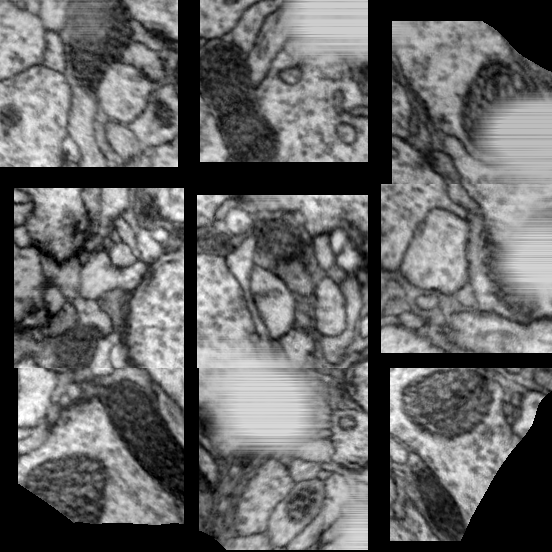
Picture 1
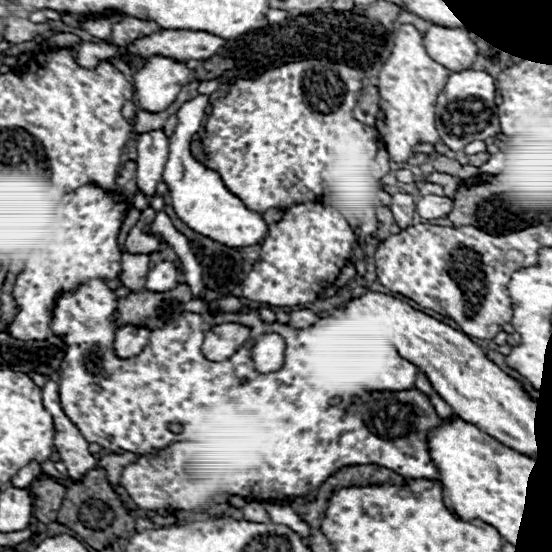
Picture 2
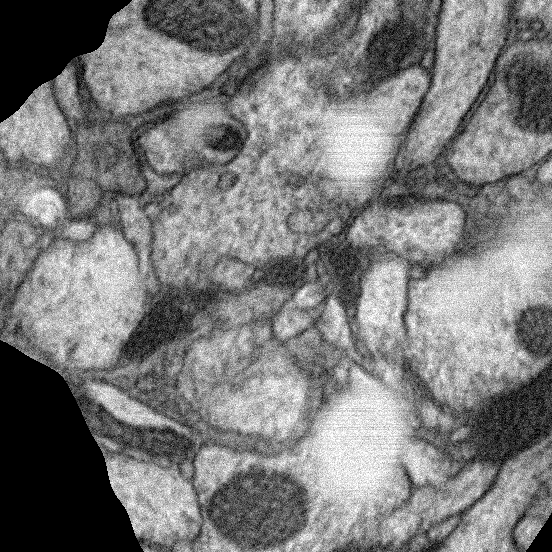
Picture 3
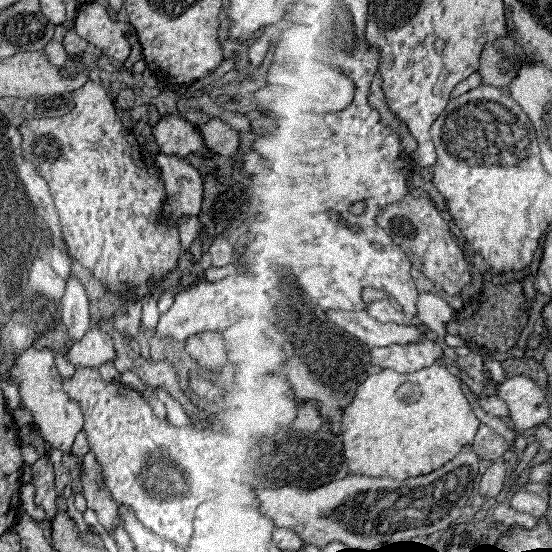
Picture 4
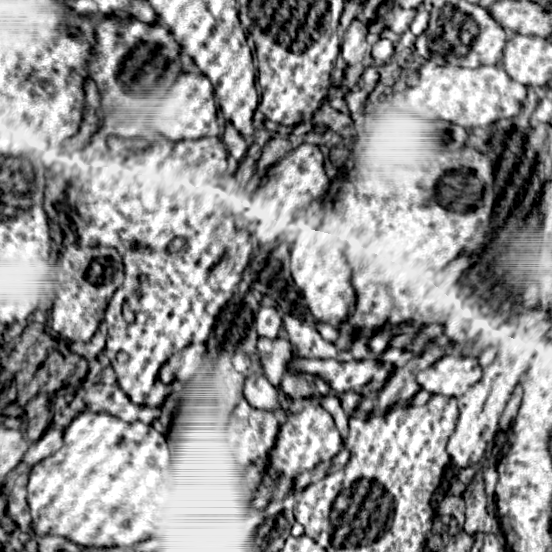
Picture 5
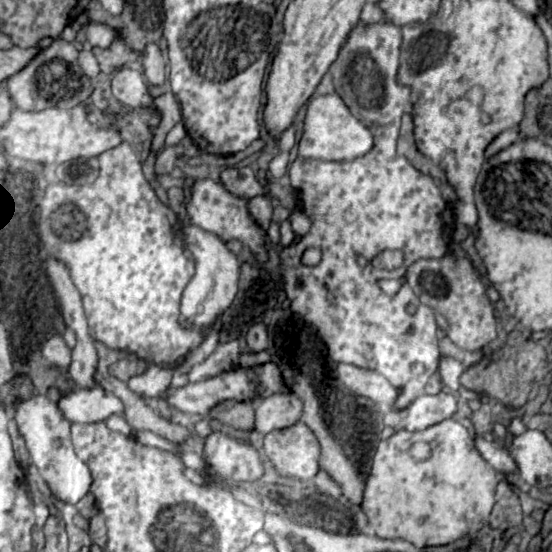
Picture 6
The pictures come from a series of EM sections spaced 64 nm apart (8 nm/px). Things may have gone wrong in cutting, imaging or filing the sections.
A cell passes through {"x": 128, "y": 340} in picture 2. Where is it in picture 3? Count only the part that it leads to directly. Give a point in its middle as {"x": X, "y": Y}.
{"x": 233, "y": 276}

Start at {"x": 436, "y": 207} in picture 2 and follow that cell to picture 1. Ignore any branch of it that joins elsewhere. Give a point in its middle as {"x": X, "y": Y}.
{"x": 397, "y": 453}

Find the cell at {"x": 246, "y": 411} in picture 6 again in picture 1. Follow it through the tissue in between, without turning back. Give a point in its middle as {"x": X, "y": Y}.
{"x": 123, "y": 141}

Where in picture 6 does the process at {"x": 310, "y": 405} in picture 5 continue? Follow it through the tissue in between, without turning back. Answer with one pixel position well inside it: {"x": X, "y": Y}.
{"x": 239, "y": 461}

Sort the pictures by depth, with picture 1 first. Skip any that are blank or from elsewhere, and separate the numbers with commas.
1, 4, 6, 5, 3, 2

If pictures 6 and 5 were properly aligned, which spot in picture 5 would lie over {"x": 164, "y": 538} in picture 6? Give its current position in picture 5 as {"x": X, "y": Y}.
{"x": 377, "y": 516}

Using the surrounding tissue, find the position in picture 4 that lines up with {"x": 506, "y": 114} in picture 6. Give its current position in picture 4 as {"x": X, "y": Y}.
{"x": 463, "y": 64}

